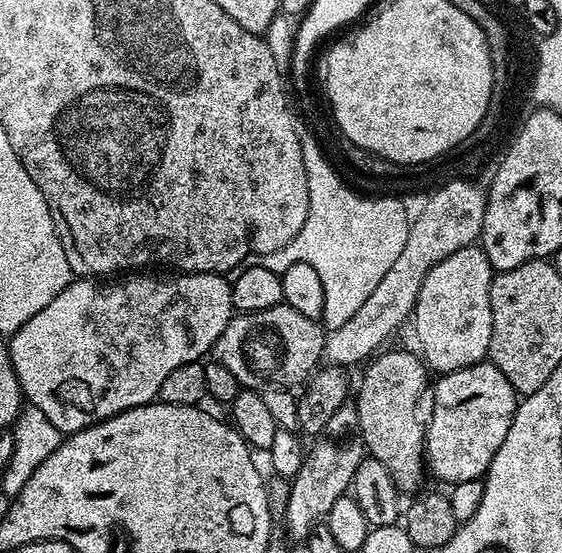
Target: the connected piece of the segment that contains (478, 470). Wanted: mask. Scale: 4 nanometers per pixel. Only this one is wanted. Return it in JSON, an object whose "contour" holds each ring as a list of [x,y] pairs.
{"contour":[[[482,361],[464,367],[458,371],[447,371],[440,376],[441,379],[432,384],[431,399],[433,395],[433,412],[428,412],[427,426],[425,428],[425,461],[428,470],[437,479],[442,479],[446,485],[459,481],[471,481],[482,478],[488,472],[495,453],[499,453],[499,445],[507,441],[507,429],[511,429],[511,421],[517,412],[519,396],[516,389],[499,373],[495,364]]]}

